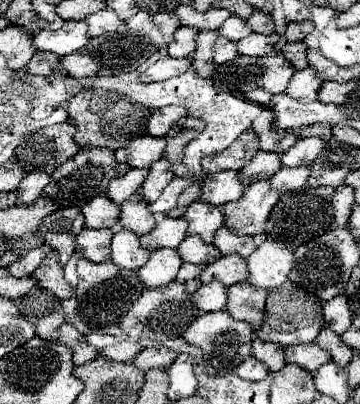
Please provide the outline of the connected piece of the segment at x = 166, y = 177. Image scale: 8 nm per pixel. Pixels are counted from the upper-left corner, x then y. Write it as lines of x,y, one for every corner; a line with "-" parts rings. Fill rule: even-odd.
160,159
160,161
152,163
150,173
148,173
146,181
140,187
140,195
148,203
154,203
160,197
160,193
164,191
164,187
172,181
172,177
174,177
174,171
172,171
172,167
166,159

